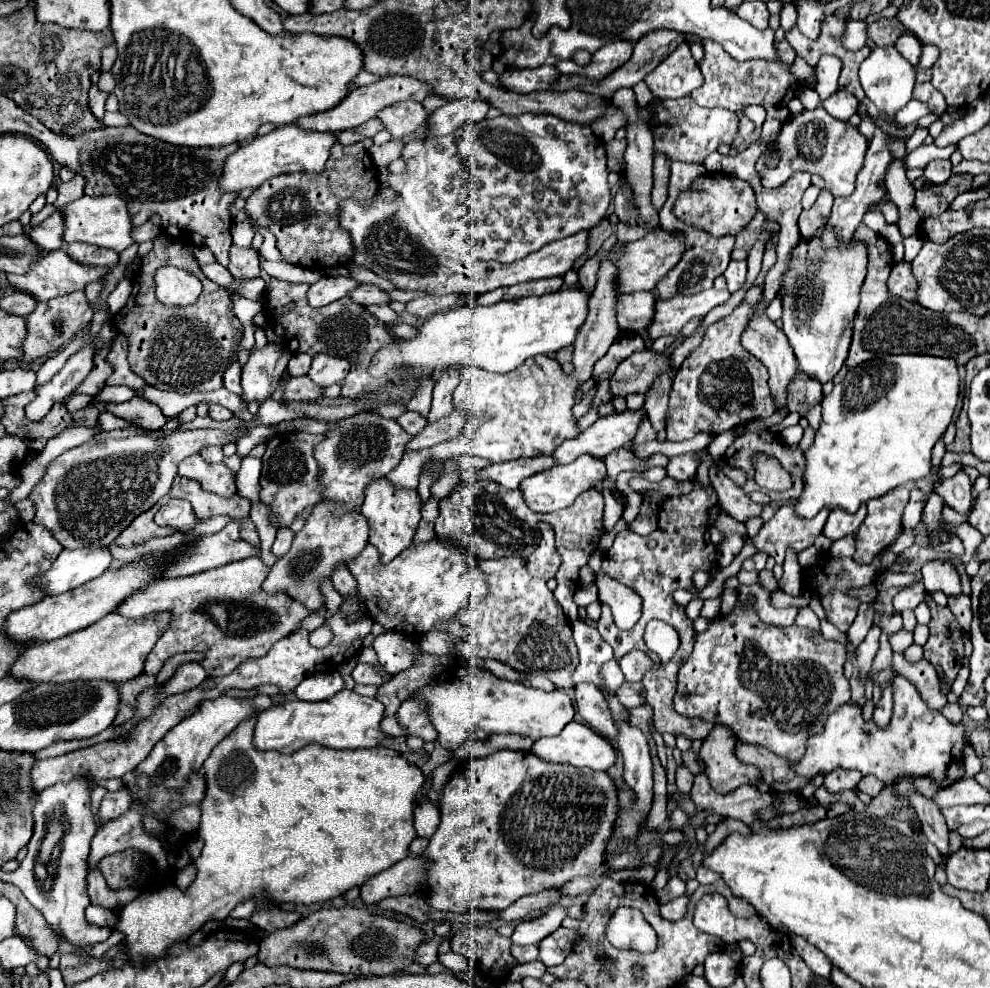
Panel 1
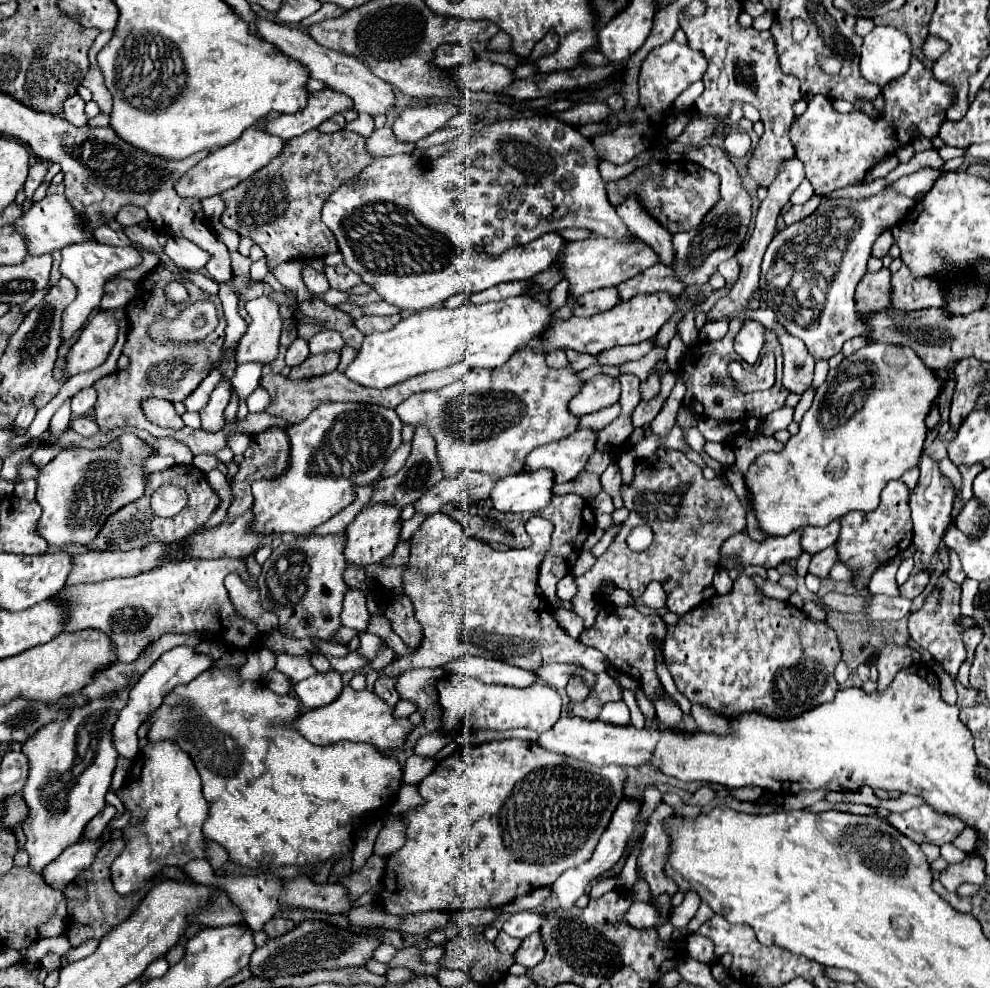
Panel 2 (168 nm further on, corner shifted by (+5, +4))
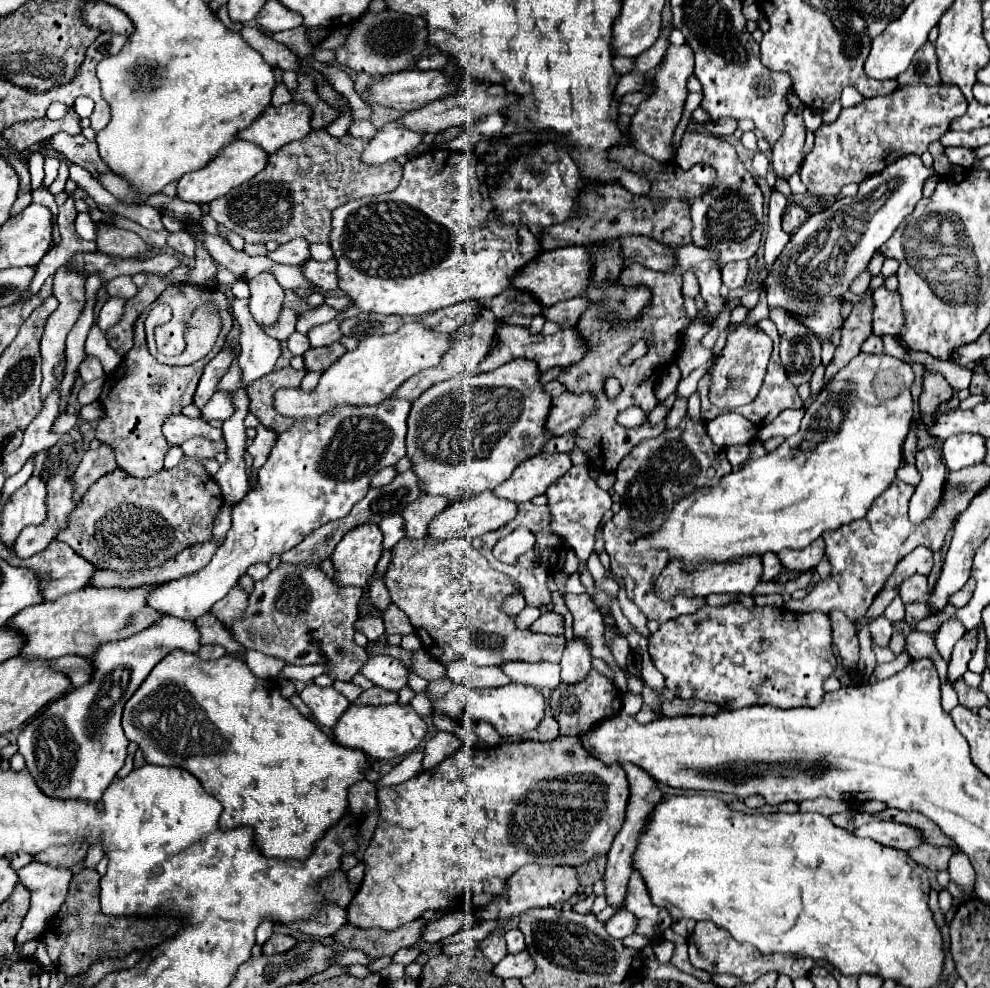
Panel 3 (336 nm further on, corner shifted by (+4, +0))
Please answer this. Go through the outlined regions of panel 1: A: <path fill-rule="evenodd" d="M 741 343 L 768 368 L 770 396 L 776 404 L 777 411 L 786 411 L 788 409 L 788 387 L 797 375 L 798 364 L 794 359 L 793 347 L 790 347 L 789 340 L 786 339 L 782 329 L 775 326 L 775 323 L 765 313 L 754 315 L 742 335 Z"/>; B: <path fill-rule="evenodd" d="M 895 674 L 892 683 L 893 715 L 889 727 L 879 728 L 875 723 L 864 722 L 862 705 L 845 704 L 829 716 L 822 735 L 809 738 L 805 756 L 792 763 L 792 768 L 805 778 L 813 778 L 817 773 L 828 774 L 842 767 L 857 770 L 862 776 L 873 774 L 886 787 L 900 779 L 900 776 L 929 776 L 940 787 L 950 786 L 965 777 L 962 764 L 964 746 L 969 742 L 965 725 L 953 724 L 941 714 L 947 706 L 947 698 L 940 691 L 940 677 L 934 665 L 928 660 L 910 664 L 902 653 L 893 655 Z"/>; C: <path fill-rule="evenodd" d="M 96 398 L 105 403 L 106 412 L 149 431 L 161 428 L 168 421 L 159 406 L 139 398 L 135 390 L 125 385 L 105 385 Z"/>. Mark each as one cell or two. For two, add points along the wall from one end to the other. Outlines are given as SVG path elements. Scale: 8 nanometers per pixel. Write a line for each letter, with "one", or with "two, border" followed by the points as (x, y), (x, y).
A: one
B: two, border (895, 674), (900, 673), (904, 675), (916, 688), (924, 702), (930, 708), (939, 711)
C: two, border (135, 394), (130, 399), (121, 402), (111, 401), (105, 403)

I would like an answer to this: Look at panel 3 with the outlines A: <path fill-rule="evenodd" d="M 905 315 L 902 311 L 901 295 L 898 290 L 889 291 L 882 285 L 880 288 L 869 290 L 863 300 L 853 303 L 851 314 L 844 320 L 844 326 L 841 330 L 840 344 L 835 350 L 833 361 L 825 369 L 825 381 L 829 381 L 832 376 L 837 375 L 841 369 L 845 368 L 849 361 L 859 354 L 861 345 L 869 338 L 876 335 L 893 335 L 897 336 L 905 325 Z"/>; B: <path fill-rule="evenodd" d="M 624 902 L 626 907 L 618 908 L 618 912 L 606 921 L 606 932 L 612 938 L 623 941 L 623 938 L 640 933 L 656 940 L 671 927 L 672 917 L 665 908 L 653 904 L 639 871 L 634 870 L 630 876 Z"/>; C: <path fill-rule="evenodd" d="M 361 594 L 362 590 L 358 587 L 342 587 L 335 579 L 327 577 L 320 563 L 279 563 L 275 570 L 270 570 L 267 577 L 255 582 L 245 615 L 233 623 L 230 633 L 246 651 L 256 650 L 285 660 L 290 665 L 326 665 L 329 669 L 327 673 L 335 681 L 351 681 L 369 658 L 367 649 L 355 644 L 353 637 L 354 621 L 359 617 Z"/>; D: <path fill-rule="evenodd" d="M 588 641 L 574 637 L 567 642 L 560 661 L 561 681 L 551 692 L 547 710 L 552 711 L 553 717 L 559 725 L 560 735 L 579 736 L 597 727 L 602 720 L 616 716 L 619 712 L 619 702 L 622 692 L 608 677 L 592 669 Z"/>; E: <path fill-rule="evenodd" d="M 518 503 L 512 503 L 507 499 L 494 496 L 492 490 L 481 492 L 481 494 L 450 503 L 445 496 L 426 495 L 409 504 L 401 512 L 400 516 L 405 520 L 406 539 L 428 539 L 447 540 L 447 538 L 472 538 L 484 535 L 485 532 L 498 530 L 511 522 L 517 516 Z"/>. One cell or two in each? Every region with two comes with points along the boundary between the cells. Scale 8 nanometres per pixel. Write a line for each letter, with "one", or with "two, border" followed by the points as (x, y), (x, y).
A: two, border (874, 289), (872, 292), (873, 309), (870, 313), (870, 330), (872, 334)
B: two, border (626, 907), (637, 919), (636, 932)
C: one
D: two, border (591, 668), (585, 678), (577, 683), (562, 683)
E: two, border (450, 503), (428, 524), (427, 536)

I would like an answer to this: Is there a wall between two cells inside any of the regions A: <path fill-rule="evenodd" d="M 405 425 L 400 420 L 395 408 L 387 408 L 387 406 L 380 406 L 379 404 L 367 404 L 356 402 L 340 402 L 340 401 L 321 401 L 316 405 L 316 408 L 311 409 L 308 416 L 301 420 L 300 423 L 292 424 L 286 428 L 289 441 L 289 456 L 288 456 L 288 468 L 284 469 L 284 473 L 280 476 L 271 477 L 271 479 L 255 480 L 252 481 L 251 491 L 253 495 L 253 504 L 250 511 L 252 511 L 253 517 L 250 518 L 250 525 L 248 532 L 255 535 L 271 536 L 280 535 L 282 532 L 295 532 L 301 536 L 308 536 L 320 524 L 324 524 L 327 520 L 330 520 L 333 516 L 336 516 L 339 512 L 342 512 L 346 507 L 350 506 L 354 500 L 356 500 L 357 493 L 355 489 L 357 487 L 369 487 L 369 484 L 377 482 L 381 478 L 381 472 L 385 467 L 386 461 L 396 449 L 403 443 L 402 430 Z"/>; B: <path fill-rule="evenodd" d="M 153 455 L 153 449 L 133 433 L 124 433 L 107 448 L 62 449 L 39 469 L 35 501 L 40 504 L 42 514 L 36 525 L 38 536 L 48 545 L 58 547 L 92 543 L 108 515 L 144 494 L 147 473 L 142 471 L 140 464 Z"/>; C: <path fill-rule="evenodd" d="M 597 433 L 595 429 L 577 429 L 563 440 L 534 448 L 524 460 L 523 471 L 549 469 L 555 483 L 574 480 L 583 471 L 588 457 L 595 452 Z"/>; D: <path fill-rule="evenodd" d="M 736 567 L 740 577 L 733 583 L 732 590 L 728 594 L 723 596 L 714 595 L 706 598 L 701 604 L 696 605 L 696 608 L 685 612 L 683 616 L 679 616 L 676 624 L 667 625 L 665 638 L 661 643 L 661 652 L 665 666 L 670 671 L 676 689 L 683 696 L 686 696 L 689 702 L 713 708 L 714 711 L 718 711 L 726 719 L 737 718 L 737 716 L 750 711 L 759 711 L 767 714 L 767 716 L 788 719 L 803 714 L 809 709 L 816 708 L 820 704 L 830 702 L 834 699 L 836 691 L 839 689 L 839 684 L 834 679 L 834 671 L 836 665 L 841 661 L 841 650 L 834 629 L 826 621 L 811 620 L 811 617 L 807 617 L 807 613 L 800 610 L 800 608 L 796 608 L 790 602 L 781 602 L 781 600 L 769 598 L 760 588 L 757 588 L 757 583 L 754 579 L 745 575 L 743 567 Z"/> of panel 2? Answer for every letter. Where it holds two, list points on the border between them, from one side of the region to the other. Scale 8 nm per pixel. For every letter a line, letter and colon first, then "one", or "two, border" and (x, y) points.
A: one
B: one
C: one
D: one

